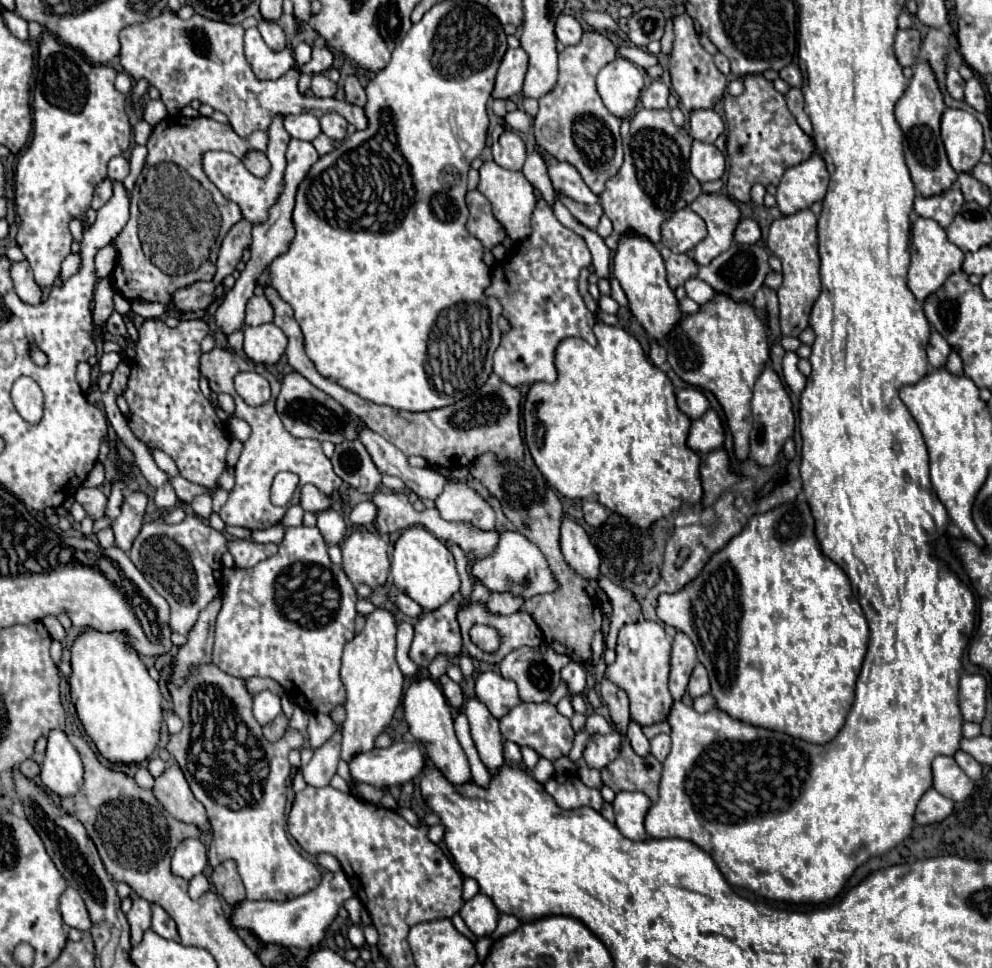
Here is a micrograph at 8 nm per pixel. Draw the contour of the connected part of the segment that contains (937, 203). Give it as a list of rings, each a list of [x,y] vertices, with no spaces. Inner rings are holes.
[[[951,188],[931,198],[923,198],[923,196],[915,198],[915,212],[923,218],[935,220],[941,228],[947,228],[951,224],[955,212],[959,212],[961,206],[963,206],[963,194],[959,188]]]

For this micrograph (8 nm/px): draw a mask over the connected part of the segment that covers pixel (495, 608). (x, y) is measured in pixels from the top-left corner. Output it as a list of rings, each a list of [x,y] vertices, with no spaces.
[[[491,594],[491,598],[487,600],[487,610],[491,614],[507,616],[507,614],[517,612],[521,604],[523,604],[523,600],[511,596],[511,594]]]

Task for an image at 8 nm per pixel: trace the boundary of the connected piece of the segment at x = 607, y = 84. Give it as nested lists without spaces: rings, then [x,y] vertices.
[[[615,58],[597,76],[597,92],[603,104],[615,116],[629,116],[637,106],[643,88],[643,76],[635,64],[625,58]]]

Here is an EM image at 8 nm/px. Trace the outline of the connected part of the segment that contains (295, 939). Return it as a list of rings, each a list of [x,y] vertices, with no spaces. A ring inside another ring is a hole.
[[[325,872],[321,884],[315,890],[311,890],[309,894],[297,896],[293,900],[287,900],[287,902],[241,900],[239,904],[233,906],[229,924],[235,930],[251,932],[263,944],[279,944],[285,948],[291,948],[291,946],[313,948],[323,940],[325,930],[337,916],[337,910],[343,904],[343,900],[351,896],[353,896],[353,890],[343,872]]]

